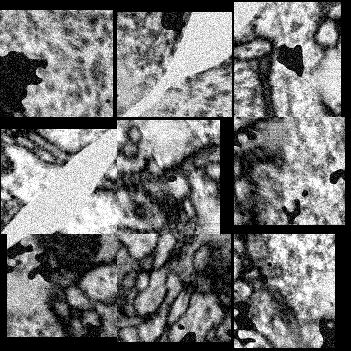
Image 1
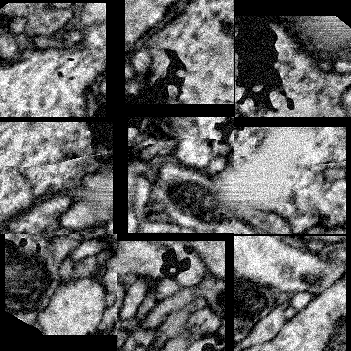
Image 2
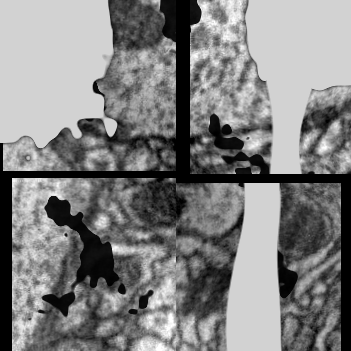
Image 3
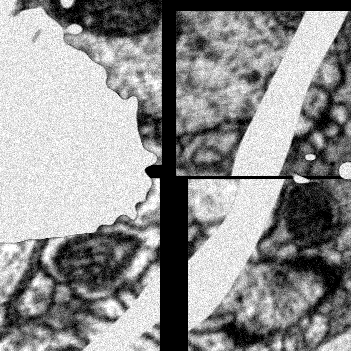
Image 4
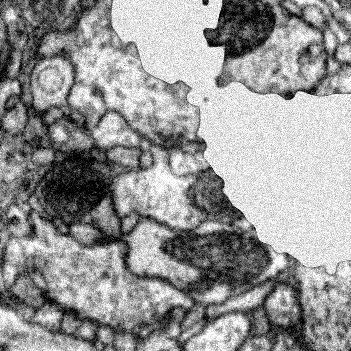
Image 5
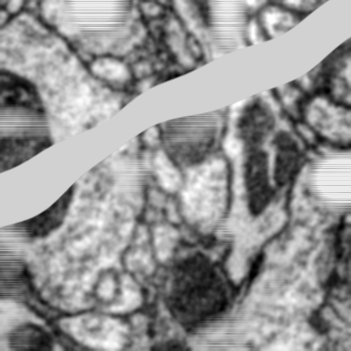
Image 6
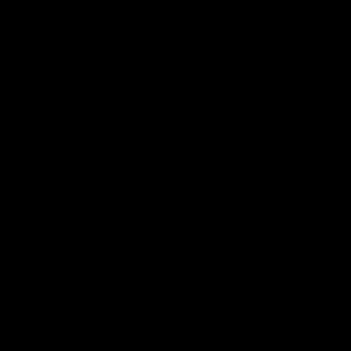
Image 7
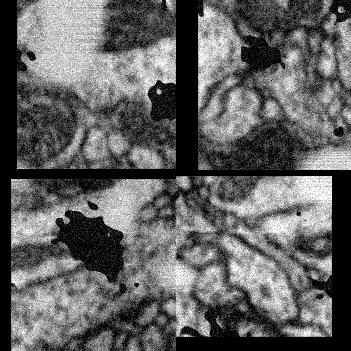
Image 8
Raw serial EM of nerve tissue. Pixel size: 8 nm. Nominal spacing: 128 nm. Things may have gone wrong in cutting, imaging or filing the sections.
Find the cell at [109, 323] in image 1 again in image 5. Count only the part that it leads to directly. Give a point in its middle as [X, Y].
[49, 315]

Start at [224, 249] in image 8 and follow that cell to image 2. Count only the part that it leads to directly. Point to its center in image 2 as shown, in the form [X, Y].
[69, 321]

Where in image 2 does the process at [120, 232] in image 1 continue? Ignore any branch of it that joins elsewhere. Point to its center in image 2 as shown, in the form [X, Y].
[141, 253]

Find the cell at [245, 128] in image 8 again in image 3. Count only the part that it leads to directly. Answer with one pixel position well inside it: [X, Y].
[212, 161]

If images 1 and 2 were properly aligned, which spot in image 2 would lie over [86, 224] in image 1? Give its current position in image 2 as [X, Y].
[248, 267]

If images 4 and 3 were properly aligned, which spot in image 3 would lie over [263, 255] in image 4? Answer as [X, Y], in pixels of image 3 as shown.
[209, 250]

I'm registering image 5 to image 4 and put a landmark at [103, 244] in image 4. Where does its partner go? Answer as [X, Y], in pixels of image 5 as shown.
[217, 250]

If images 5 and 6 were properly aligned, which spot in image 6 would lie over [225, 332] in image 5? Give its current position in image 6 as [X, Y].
[335, 127]

